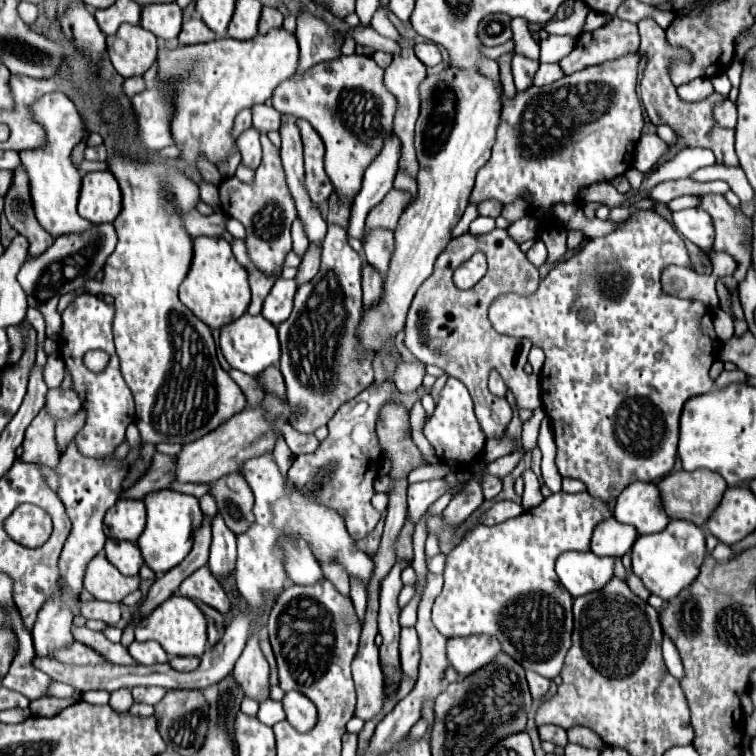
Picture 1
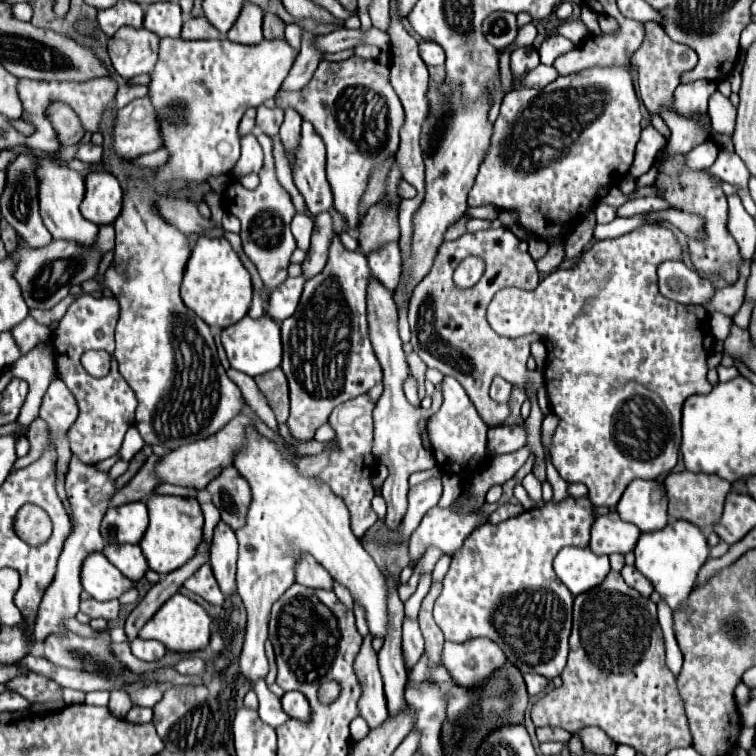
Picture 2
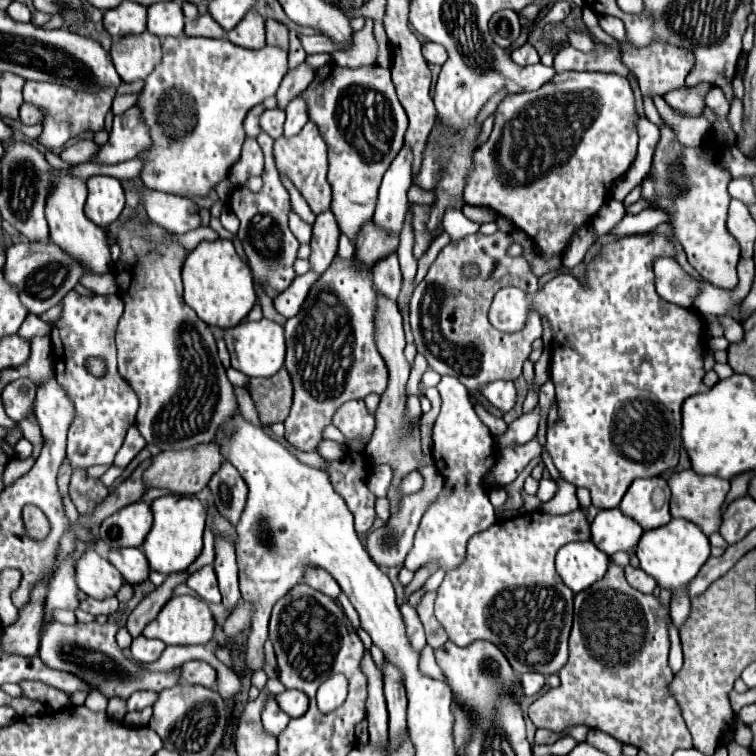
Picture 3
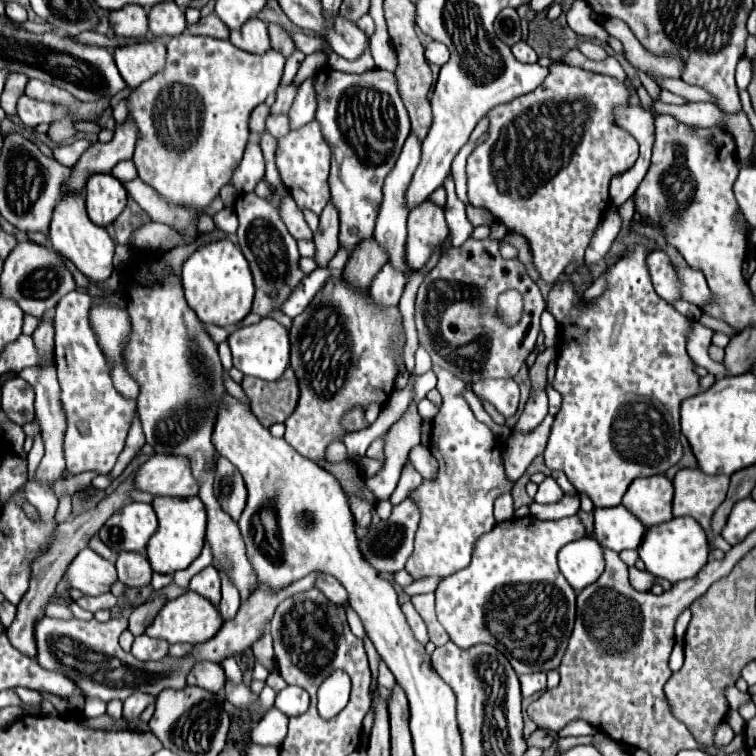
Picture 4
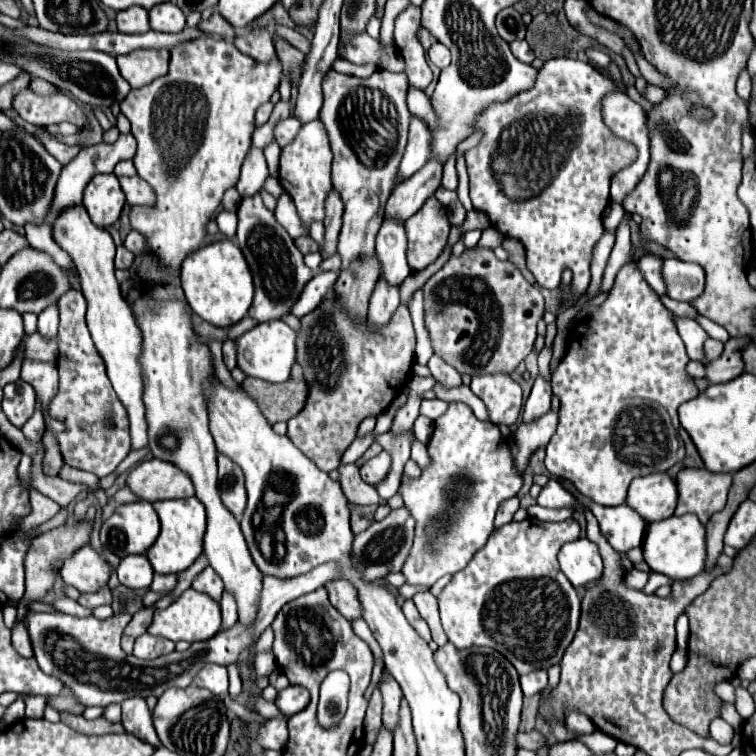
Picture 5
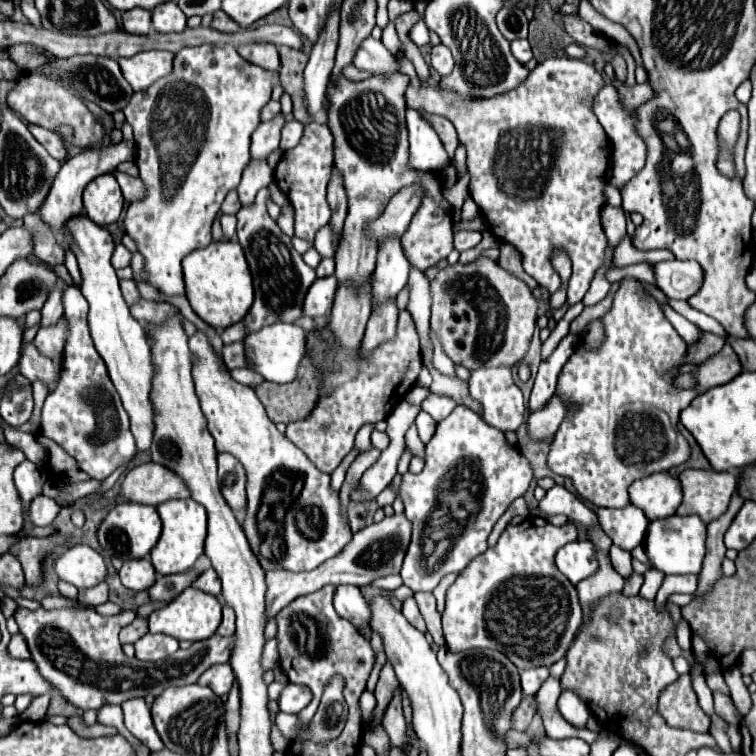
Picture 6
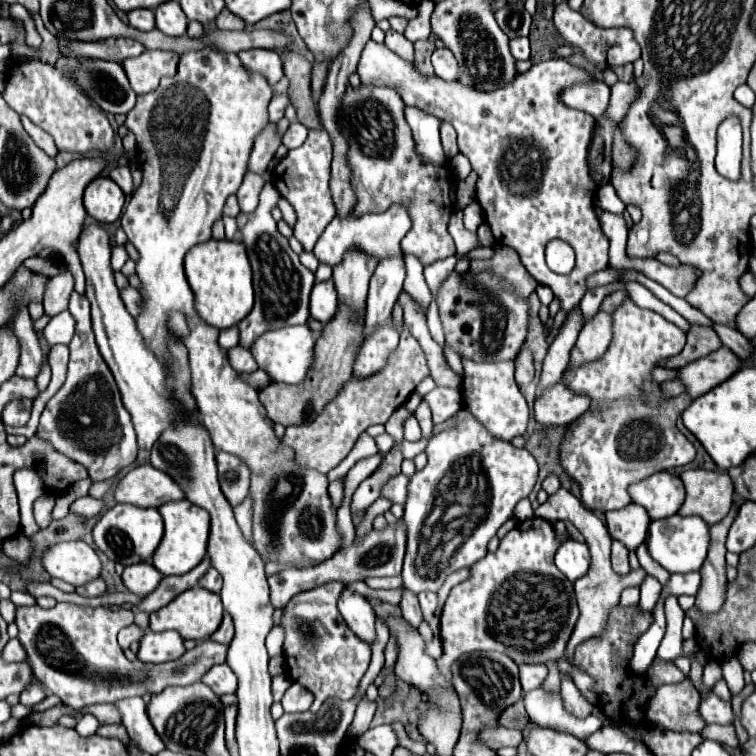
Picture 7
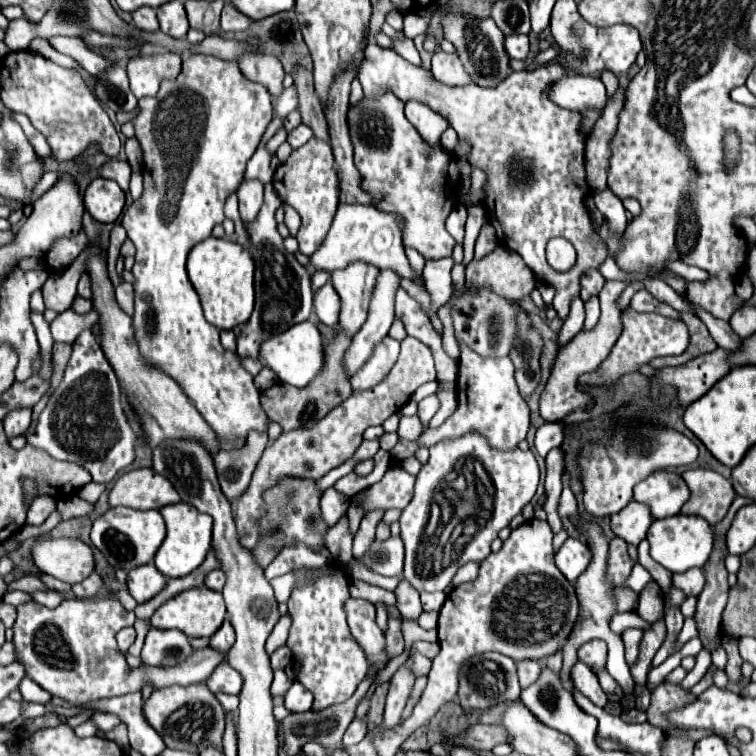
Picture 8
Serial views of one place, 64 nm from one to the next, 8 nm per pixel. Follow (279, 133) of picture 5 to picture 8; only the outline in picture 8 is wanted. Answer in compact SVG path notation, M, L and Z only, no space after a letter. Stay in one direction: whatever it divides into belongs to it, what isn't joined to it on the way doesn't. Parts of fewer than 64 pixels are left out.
M300 124L298 128L294 128L290 134L288 134L288 142L292 148L300 148L302 144L306 144L310 138L312 138L312 130L306 126L306 124Z

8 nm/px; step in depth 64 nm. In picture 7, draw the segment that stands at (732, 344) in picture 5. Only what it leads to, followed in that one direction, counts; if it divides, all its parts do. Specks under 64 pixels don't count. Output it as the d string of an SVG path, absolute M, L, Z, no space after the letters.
M722 346L720 350L698 358L698 362L690 362L688 366L678 368L676 378L686 386L686 394L696 400L698 396L706 394L708 390L730 378L738 368L740 362L736 354Z

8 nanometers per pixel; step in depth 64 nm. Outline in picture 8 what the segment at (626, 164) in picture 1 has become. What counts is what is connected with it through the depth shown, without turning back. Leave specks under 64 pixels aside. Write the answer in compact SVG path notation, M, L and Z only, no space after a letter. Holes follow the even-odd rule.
M368 44L358 80L368 98L380 98L380 94L392 92L404 102L416 98L428 104L448 118L460 138L470 140L472 166L488 174L486 208L490 210L488 220L496 228L498 242L518 252L534 274L560 288L556 290L552 306L566 320L570 300L580 294L578 280L582 272L598 268L604 262L606 246L596 242L596 232L584 206L588 184L584 172L584 138L578 130L582 116L548 100L548 86L562 76L566 76L566 70L554 64L512 72L492 88L478 84L444 86L428 70L408 64L394 50ZM556 236L570 240L578 252L576 264L566 272L554 270L546 260L546 244Z

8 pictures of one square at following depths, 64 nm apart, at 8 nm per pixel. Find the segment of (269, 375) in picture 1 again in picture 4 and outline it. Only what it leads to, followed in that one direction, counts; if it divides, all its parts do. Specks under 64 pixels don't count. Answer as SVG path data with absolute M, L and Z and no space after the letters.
M290 368L278 382L246 376L242 380L242 388L250 400L252 412L266 428L276 422L284 422L296 410L296 402L300 398L300 386L296 384L296 374Z

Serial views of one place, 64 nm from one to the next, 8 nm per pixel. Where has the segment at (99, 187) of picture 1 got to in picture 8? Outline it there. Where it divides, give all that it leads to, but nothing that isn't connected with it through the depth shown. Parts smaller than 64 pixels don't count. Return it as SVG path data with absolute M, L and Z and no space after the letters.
M94 178L84 194L84 206L98 222L116 222L124 210L126 194L124 190L104 178Z

